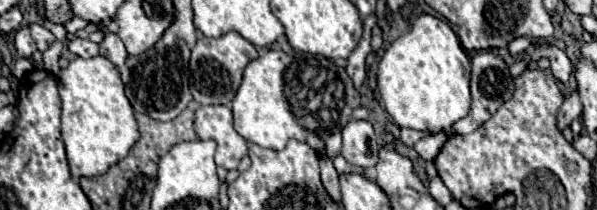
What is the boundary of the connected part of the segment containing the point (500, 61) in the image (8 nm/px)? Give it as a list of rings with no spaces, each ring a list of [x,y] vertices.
[[[480,50],[476,52],[476,56],[472,58],[472,78],[470,78],[470,90],[472,90],[472,108],[470,114],[464,116],[462,120],[458,120],[452,130],[456,134],[470,134],[476,128],[480,128],[500,106],[502,102],[508,102],[514,94],[514,78],[510,76],[508,64],[502,56],[490,52],[490,50]]]

